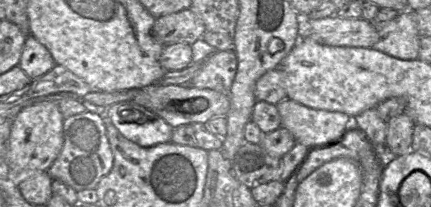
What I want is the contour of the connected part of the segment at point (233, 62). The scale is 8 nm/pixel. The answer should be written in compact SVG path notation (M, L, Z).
M234 50L217 51L206 59L202 69L191 80L190 84L195 88L211 89L229 95L237 72L237 56Z

